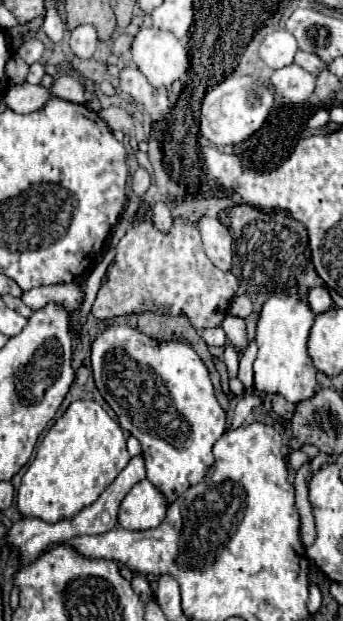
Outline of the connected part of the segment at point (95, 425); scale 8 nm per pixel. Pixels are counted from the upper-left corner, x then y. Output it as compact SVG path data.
M73 401L67 411L53 423L53 427L43 437L37 447L35 459L29 463L25 475L21 477L21 485L17 491L17 507L21 517L37 517L45 523L57 523L63 519L73 519L77 511L89 507L109 483L125 469L131 455L125 447L125 435L117 421L113 421L107 411L95 401Z

